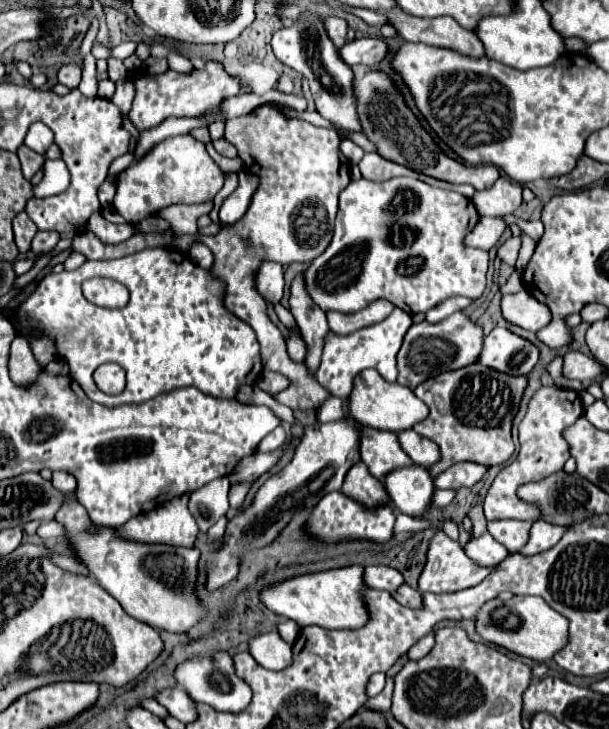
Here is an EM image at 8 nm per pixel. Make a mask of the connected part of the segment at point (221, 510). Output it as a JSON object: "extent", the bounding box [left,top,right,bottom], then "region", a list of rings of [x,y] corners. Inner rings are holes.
{"extent":[189,476,231,532],"region":[[[221,476],[203,488],[191,492],[189,496],[189,512],[195,516],[201,532],[207,532],[221,516],[229,510],[229,494],[231,484],[227,482],[227,476]]]}

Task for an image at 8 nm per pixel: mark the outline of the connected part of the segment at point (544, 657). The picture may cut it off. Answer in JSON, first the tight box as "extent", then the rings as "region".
{"extent":[477,596,569,664],"region":[[[513,596],[505,602],[495,598],[479,610],[477,632],[485,642],[543,664],[553,660],[553,656],[565,648],[565,642],[569,642],[569,620],[563,614],[557,614],[557,610],[539,596]]]}

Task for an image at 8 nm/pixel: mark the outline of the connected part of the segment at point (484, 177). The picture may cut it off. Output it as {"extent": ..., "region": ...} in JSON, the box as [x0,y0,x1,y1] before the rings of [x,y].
{"extent":[353,68,499,190],"region":[[[369,68],[363,78],[353,80],[353,94],[357,102],[357,114],[359,122],[363,128],[363,134],[375,144],[377,154],[383,158],[403,164],[415,172],[447,180],[453,184],[473,184],[477,190],[489,188],[497,176],[499,170],[491,164],[481,164],[481,166],[469,166],[463,162],[457,162],[449,158],[433,140],[433,136],[421,126],[413,110],[407,106],[405,96],[399,92],[397,84],[393,82],[393,76],[385,74],[379,68]]]}

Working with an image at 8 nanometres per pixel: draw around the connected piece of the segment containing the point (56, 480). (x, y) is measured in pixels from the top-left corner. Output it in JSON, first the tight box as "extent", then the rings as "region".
{"extent":[51,472,77,494],"region":[[[53,472],[53,478],[51,478],[53,486],[65,494],[69,494],[73,490],[73,486],[77,484],[75,478],[71,474],[65,474],[65,472]]]}

